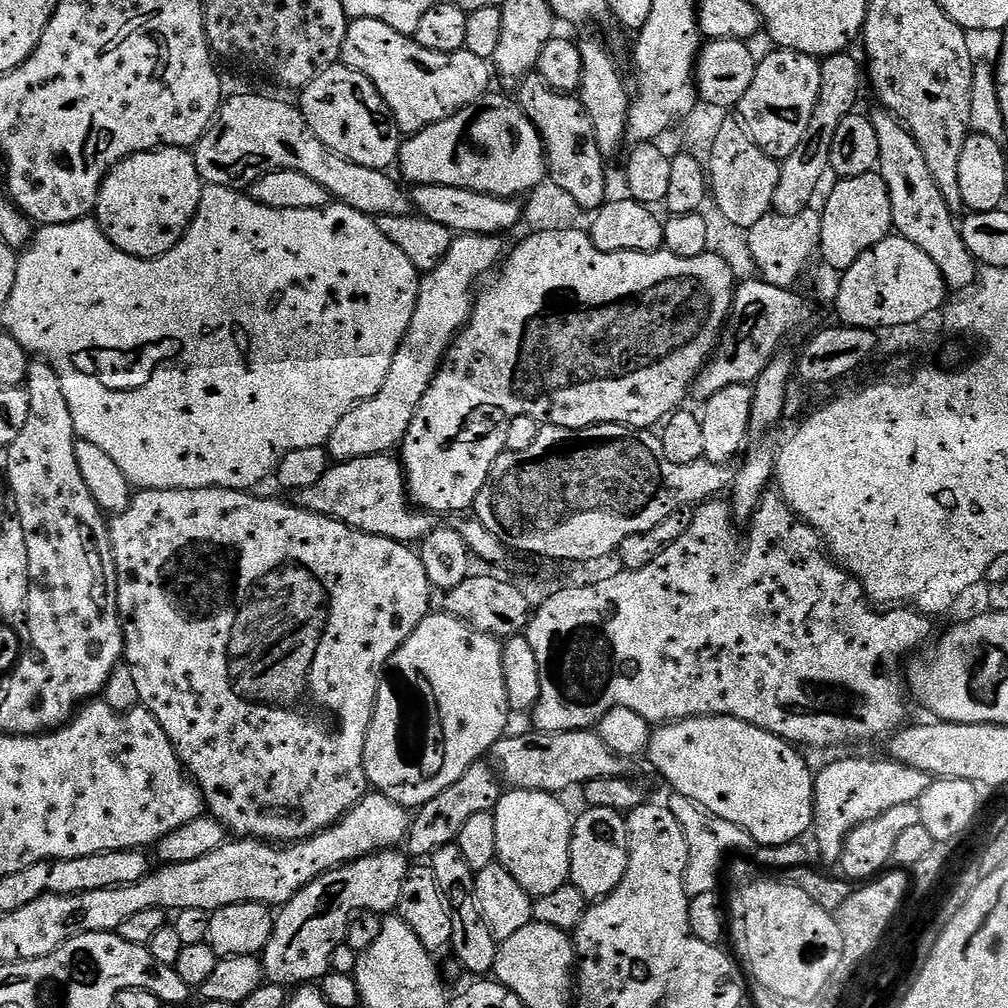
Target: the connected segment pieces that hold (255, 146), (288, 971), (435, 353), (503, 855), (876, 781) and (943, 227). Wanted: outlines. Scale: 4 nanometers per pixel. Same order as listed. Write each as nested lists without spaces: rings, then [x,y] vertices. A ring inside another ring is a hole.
[[[232,96],[221,103],[220,109],[212,120],[211,126],[202,134],[194,149],[198,174],[204,184],[226,186],[237,190],[251,186],[261,180],[268,172],[274,170],[298,170],[298,174],[306,174],[306,178],[314,178],[318,186],[328,191],[333,201],[350,206],[370,217],[407,216],[413,211],[412,197],[405,185],[395,175],[387,171],[370,170],[366,166],[358,166],[338,154],[334,154],[310,130],[306,118],[300,113],[295,103],[287,104],[284,100],[275,100],[272,96]]]
[[[403,851],[373,852],[370,856],[352,860],[349,864],[343,864],[341,868],[322,874],[314,882],[307,884],[298,894],[294,894],[294,898],[290,898],[290,902],[275,913],[270,942],[264,947],[262,953],[265,981],[282,986],[285,990],[296,990],[301,986],[323,981],[324,976],[331,969],[334,950],[345,943],[344,935],[348,932],[348,923],[351,922],[352,915],[355,912],[391,913],[402,894],[402,882],[406,878],[409,867],[409,857]]]
[[[460,234],[455,237],[450,246],[450,250],[446,254],[446,258],[442,258],[442,262],[438,262],[438,266],[434,266],[434,270],[423,273],[420,289],[418,290],[418,302],[414,308],[414,318],[410,318],[410,330],[406,330],[406,334],[402,338],[402,342],[398,346],[398,354],[394,354],[394,362],[390,362],[390,374],[386,374],[386,382],[382,382],[382,390],[378,390],[378,394],[374,394],[374,398],[364,400],[354,410],[350,410],[350,414],[346,414],[346,418],[342,418],[342,422],[338,422],[338,426],[334,426],[334,434],[330,434],[328,443],[328,455],[333,461],[343,462],[346,460],[353,460],[354,458],[370,458],[371,456],[383,456],[391,453],[393,450],[399,449],[404,443],[404,435],[406,430],[410,430],[410,422],[414,418],[414,414],[418,410],[418,406],[422,402],[422,398],[426,394],[426,390],[432,385],[432,379],[436,376],[436,371],[440,365],[444,363],[444,357],[448,355],[449,348],[452,347],[453,340],[460,335],[468,319],[472,317],[472,310],[476,303],[478,295],[478,287],[476,283],[479,282],[480,276],[484,276],[492,267],[499,265],[505,259],[506,247],[504,248],[503,239],[500,236],[482,236],[479,234]]]
[[[517,788],[508,790],[501,795],[500,801],[496,803],[494,809],[494,834],[498,838],[496,843],[496,858],[498,863],[506,870],[510,870],[510,874],[514,874],[514,878],[518,882],[518,886],[522,886],[522,890],[526,890],[529,896],[535,898],[542,894],[551,894],[554,890],[558,890],[558,886],[569,883],[570,880],[570,842],[572,841],[572,825],[574,823],[573,813],[568,813],[568,808],[563,804],[563,799],[557,798],[551,792],[531,792],[525,788]]]
[[[852,756],[849,760],[836,760],[815,773],[810,836],[816,839],[816,848],[822,859],[839,861],[842,846],[854,826],[862,826],[862,822],[870,822],[878,818],[878,814],[886,814],[890,806],[917,803],[932,784],[933,777],[922,770],[914,770],[914,766],[900,764],[891,758],[883,759],[867,760],[864,756]]]
[[[879,106],[873,108],[870,119],[874,134],[878,134],[878,171],[886,182],[886,190],[890,190],[895,235],[906,238],[906,242],[914,242],[922,254],[928,255],[934,261],[934,266],[942,270],[944,280],[953,293],[960,294],[971,289],[978,280],[977,262],[970,250],[966,250],[957,217],[950,210],[946,198],[942,198],[942,190],[938,190],[938,182],[934,182],[930,166],[926,166],[922,146],[918,146],[910,130],[892,113]]]

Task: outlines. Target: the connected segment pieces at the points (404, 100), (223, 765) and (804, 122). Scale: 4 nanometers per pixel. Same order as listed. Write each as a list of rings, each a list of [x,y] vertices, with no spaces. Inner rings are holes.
[[[362,18],[349,23],[340,54],[343,63],[366,74],[366,78],[374,82],[378,94],[382,94],[386,106],[391,110],[405,137],[421,132],[426,126],[434,126],[456,112],[461,112],[463,108],[472,107],[486,95],[491,89],[488,87],[491,86],[492,80],[494,81],[494,69],[489,61],[477,58],[466,50],[454,54],[438,54],[434,50],[426,50],[426,46],[418,46],[413,37],[402,34],[386,26],[386,22],[378,22],[374,18]]]
[[[146,488],[133,495],[130,506],[126,510],[122,510],[122,514],[111,517],[108,533],[116,563],[118,610],[124,631],[123,663],[126,668],[128,664],[128,672],[132,675],[132,684],[136,687],[136,696],[140,699],[137,701],[147,708],[150,714],[154,714],[154,718],[158,718],[158,726],[162,726],[162,730],[166,730],[166,738],[170,738],[178,758],[184,764],[185,772],[196,781],[196,787],[200,789],[207,815],[213,816],[233,837],[266,840],[283,846],[295,844],[297,840],[308,840],[314,834],[331,828],[369,791],[370,785],[364,769],[364,747],[366,746],[368,727],[372,721],[372,711],[376,705],[376,695],[380,689],[380,681],[384,678],[388,661],[402,646],[402,642],[406,642],[406,638],[410,638],[410,634],[414,634],[416,627],[430,615],[431,608],[428,607],[432,604],[434,589],[432,583],[426,578],[426,569],[422,567],[419,555],[413,549],[411,552],[408,549],[411,547],[407,543],[391,540],[385,536],[359,532],[357,528],[351,528],[349,524],[331,520],[328,516],[319,516],[316,512],[307,512],[305,508],[298,508],[292,502],[283,504],[280,500],[263,500],[260,496],[252,495],[256,494],[249,494],[247,491],[234,488],[203,488],[202,490],[154,490]]]
[[[776,48],[769,56],[760,56],[756,65],[754,82],[750,82],[746,94],[742,94],[738,105],[738,119],[750,138],[768,157],[783,162],[794,154],[798,142],[806,138],[806,129],[810,127],[810,118],[814,118],[814,106],[818,106],[818,90],[822,90],[821,61],[810,54],[792,52],[788,48]]]

